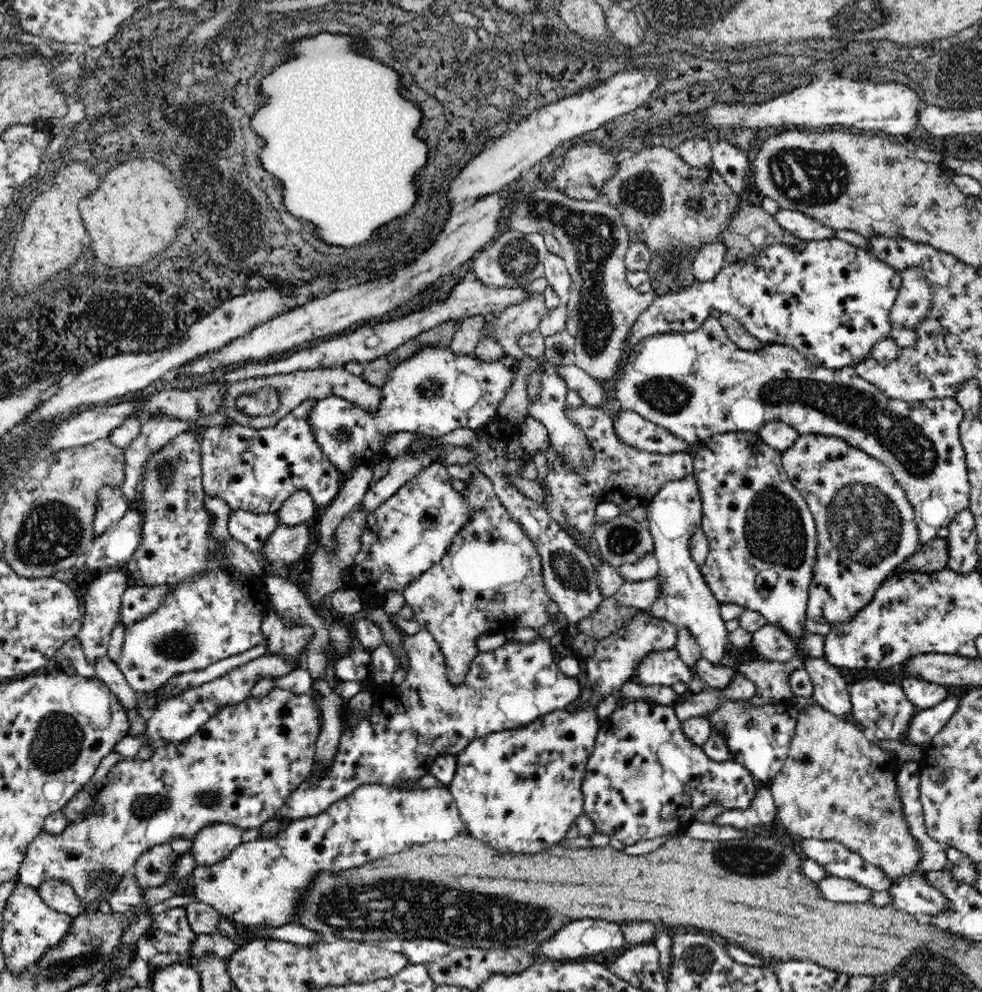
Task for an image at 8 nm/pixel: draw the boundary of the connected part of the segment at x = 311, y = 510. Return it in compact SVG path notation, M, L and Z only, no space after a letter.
M298 490L274 514L278 526L298 526L298 524L314 522L320 516L320 508L306 490Z

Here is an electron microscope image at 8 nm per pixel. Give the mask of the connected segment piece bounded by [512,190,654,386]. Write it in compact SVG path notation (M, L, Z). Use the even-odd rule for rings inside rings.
M538 190L520 194L516 200L512 230L522 234L548 232L560 242L562 258L572 278L572 290L566 302L566 330L576 338L574 366L608 386L622 368L622 356L626 354L624 346L632 326L638 322L638 316L654 304L654 292L638 294L626 280L626 252L630 240L622 214L600 196L596 200L572 200L560 192Z

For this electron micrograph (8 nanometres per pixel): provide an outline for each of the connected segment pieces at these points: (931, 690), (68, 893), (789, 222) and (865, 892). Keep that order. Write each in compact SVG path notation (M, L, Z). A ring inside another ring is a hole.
M900 676L900 688L918 710L934 708L936 704L942 704L942 700L946 700L952 694L952 688L926 682L918 676Z
M46 880L44 884L38 886L38 896L52 910L68 914L72 918L86 912L82 902L76 898L74 888L70 884L64 884L64 882L58 882L58 880Z
M780 210L776 214L776 224L788 234L802 240L830 240L830 238L836 238L836 232L838 232L834 228L820 224L812 216L806 216L802 212L792 212L792 210Z
M834 876L822 878L818 884L818 894L822 900L828 902L842 902L842 904L862 904L874 894L868 888L856 884L854 880L842 880Z

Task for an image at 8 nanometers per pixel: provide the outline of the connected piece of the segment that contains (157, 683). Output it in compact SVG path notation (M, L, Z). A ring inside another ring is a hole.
M220 566L220 568L204 570L202 574L192 574L174 586L174 590L166 596L158 612L154 612L146 620L126 630L124 650L118 668L122 670L122 676L126 678L132 692L154 694L176 674L204 670L212 664L218 664L220 660L240 656L260 646L264 642L262 618L268 616L270 606L272 604L268 594L264 592L262 576L246 576L234 566Z

